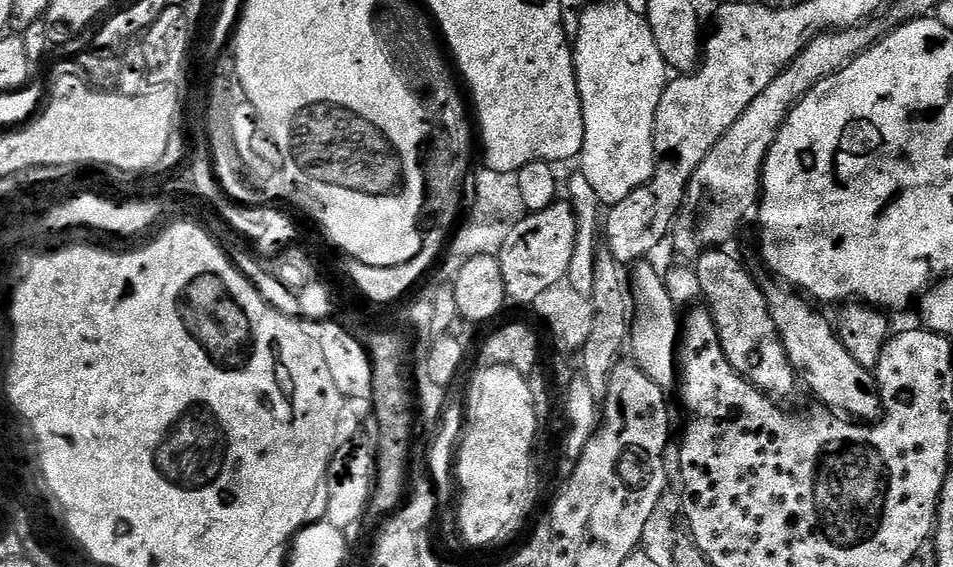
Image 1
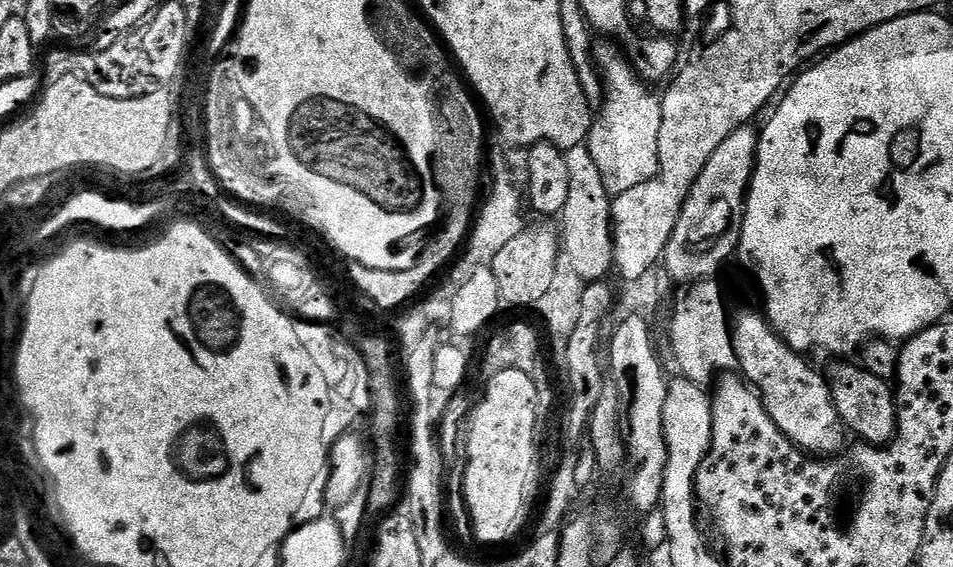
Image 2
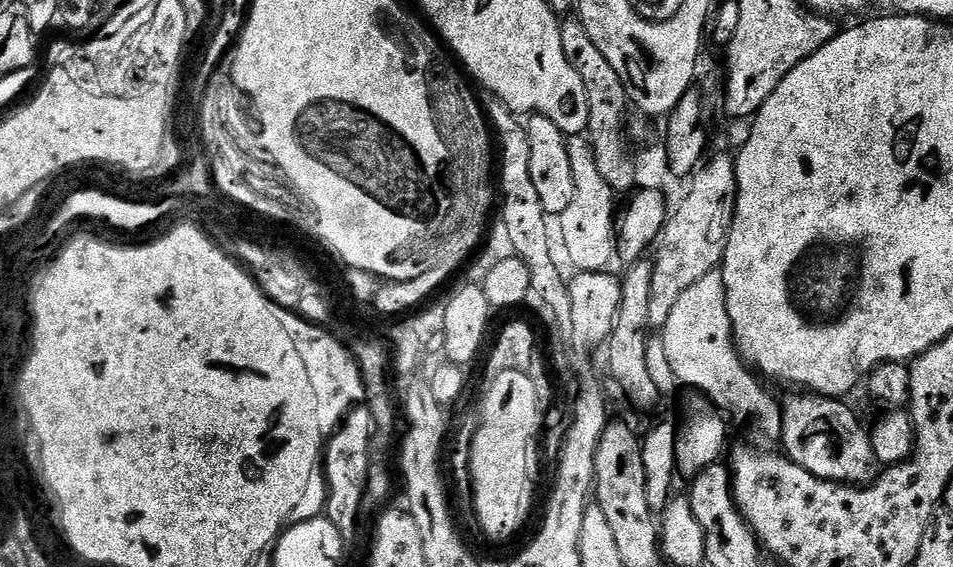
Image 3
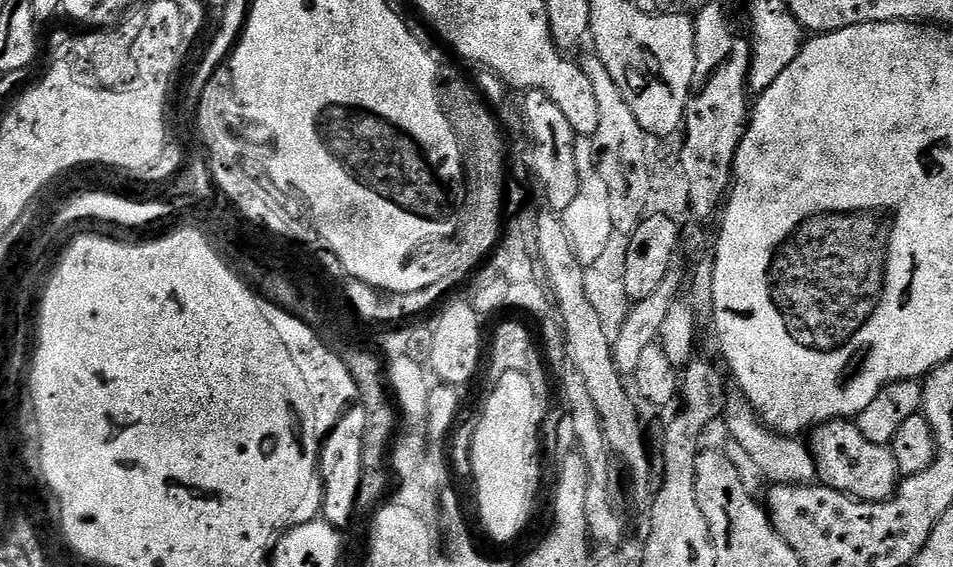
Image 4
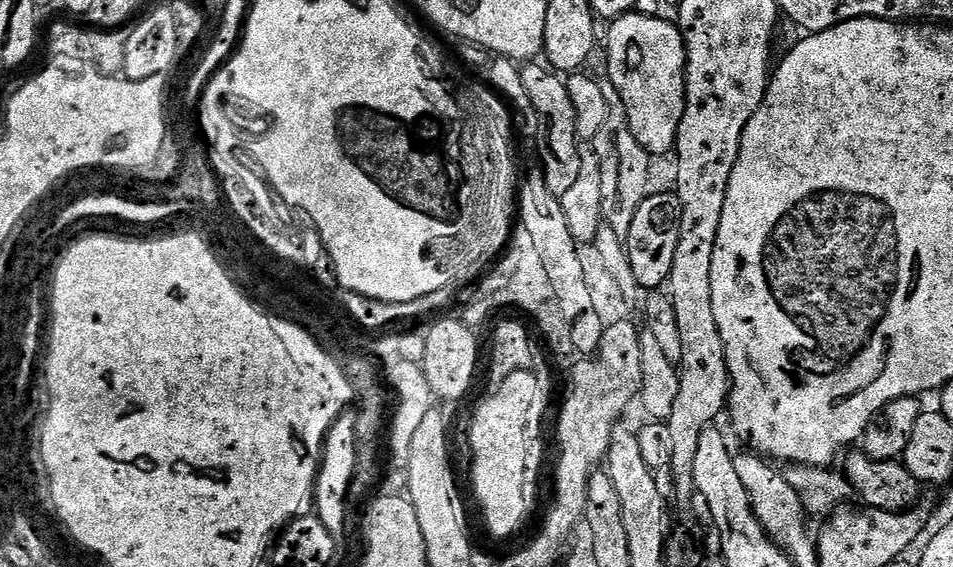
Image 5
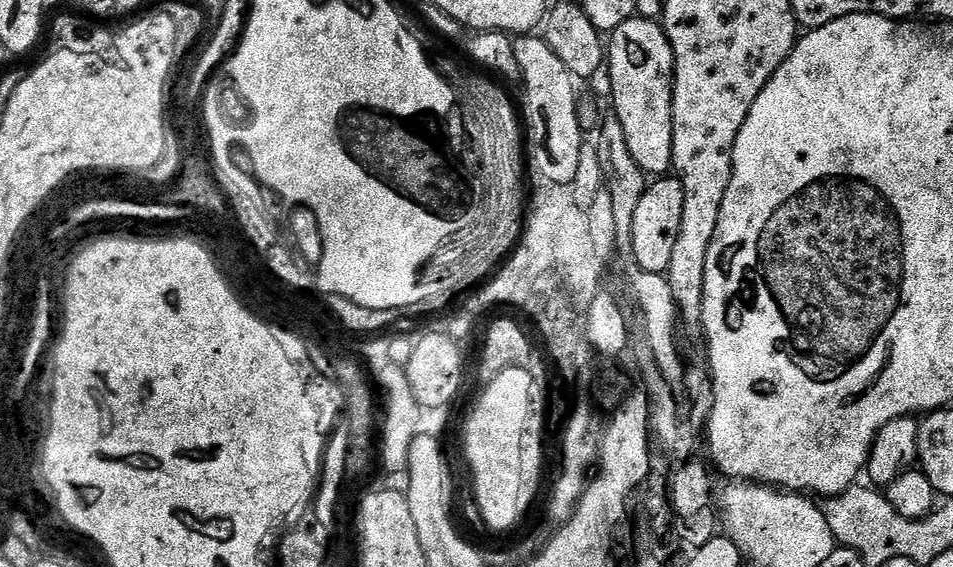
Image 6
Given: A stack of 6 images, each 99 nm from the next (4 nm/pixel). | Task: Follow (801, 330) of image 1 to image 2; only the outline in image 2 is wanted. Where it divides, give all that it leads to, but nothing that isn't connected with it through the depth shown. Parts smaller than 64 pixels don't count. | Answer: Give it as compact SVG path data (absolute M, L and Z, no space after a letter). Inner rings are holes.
M836 362L832 373L827 373L828 389L832 392L832 401L840 417L844 419L844 427L849 433L856 435L857 441L887 446L896 439L896 398L889 381L882 380L865 372L863 367L855 363Z

